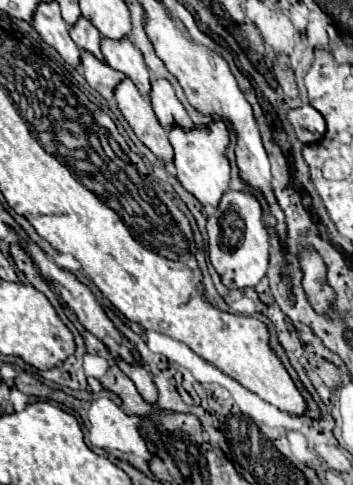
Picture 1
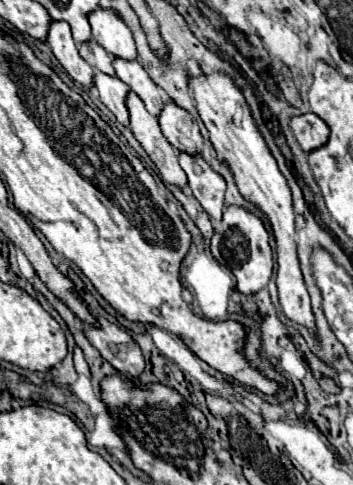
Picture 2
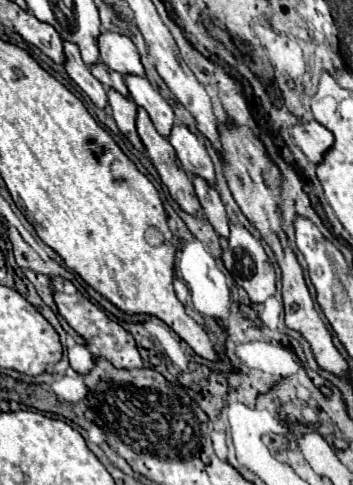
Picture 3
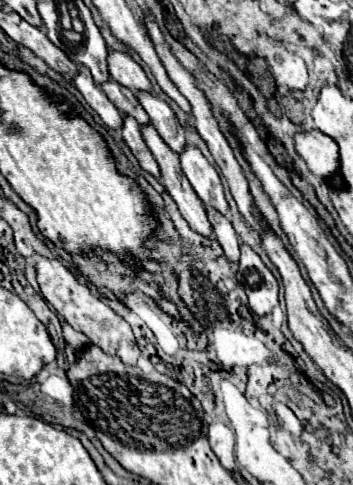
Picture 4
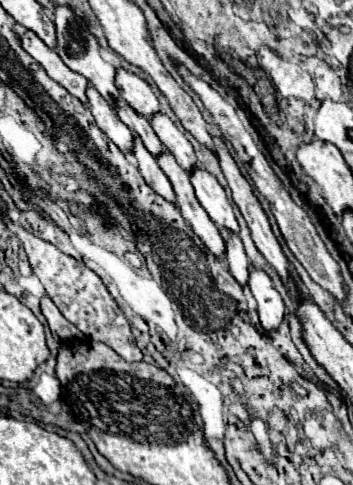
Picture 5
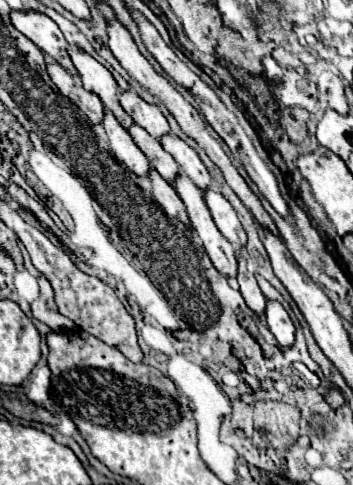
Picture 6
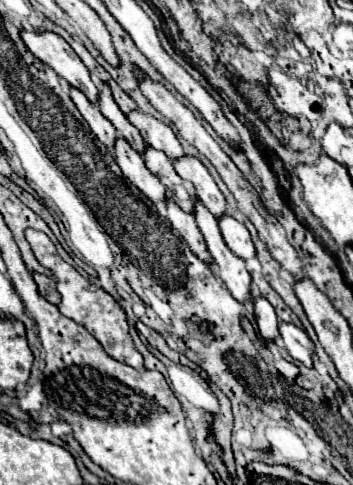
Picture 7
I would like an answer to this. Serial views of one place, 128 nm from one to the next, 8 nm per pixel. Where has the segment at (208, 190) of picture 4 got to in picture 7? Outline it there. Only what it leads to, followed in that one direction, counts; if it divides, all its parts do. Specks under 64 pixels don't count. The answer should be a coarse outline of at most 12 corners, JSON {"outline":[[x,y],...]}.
{"outline":[[232,216],[220,218],[228,248],[248,260],[256,256],[244,224]]}

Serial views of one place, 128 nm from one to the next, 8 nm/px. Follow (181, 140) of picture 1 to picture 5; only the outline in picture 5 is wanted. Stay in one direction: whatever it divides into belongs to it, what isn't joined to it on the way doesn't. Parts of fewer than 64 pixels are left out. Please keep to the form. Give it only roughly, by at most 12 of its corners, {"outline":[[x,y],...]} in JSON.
{"outline":[[220,230],[226,262],[240,286],[248,286],[248,258],[242,240]]}

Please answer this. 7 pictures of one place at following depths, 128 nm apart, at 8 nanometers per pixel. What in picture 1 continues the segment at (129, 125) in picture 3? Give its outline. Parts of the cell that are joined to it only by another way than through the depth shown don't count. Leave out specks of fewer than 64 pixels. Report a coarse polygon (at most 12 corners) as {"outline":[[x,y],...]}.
{"outline":[[82,52],[86,82],[108,102],[126,76]]}

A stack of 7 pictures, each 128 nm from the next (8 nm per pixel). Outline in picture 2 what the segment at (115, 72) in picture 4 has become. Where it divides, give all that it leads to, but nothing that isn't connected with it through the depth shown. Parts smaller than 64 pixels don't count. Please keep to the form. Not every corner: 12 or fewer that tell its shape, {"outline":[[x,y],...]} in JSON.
{"outline":[[114,10],[90,14],[94,40],[116,58],[136,60],[130,28]]}

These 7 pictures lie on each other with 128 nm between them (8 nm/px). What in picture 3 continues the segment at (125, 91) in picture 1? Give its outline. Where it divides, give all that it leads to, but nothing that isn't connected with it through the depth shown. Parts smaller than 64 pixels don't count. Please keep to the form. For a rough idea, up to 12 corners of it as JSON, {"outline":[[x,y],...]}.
{"outline":[[138,108],[136,128],[160,180],[184,212],[196,216],[194,184],[172,144]]}

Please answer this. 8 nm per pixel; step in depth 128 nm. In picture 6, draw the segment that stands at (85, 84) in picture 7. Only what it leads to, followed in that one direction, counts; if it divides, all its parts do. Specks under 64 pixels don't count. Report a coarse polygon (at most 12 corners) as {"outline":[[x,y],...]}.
{"outline":[[12,12],[12,24],[50,60],[78,78],[68,42],[40,12]]}

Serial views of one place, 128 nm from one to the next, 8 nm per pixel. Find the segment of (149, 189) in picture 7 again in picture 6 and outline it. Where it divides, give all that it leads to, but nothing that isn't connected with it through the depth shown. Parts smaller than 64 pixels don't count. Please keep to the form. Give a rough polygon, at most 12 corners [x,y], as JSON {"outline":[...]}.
{"outline":[[112,112],[104,116],[110,150],[136,176],[148,178],[148,158]]}

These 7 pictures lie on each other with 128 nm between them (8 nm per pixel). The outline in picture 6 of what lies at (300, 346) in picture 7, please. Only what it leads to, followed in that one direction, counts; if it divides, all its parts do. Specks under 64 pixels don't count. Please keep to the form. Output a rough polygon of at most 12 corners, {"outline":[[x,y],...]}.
{"outline":[[268,302],[266,324],[280,342],[294,344],[294,328],[288,312],[278,302]]}

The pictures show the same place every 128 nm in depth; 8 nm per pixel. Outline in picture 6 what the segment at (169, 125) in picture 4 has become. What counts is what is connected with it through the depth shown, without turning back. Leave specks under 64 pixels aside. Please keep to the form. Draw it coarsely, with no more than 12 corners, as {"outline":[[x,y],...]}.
{"outline":[[174,134],[160,144],[202,192],[210,188],[206,166],[194,148]]}

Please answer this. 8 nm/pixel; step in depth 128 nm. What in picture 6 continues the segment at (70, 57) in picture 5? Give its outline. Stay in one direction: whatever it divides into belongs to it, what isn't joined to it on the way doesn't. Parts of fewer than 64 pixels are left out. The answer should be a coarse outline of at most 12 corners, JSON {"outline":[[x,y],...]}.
{"outline":[[68,48],[84,88],[102,100],[122,128],[132,118],[118,102],[118,86],[100,62]]}

